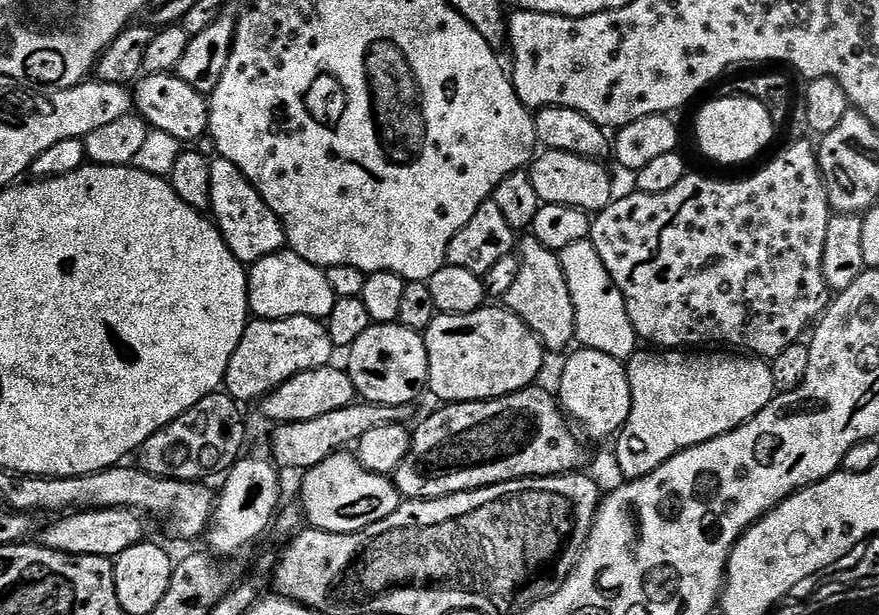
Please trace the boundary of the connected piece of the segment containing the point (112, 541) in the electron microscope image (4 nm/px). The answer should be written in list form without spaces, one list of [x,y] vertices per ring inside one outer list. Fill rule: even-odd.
[[[89,508],[61,515],[53,524],[48,524],[40,532],[39,543],[50,550],[75,556],[121,556],[130,546],[145,539],[144,524],[131,508]]]

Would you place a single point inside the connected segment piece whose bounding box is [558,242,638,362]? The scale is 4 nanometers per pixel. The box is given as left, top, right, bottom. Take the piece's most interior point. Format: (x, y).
(602, 322)

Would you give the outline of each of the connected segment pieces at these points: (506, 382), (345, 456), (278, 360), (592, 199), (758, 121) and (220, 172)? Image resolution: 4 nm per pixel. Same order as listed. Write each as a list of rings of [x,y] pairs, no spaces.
[[[485,306],[476,312],[461,316],[438,314],[430,322],[428,331],[423,333],[426,354],[428,355],[427,391],[433,392],[440,402],[467,402],[470,400],[497,400],[500,396],[509,396],[523,388],[537,383],[536,375],[544,368],[546,349],[540,340],[522,322],[503,306],[491,308]]]
[[[348,450],[336,451],[321,464],[303,473],[304,481],[300,484],[298,504],[302,509],[303,519],[311,527],[321,528],[323,532],[357,532],[374,522],[382,522],[382,518],[390,518],[390,514],[394,514],[394,510],[398,510],[398,506],[402,503],[401,494],[389,477],[366,470],[359,459],[353,453],[351,456],[350,453],[351,451]]]
[[[305,316],[281,320],[253,319],[238,342],[238,350],[234,350],[234,358],[230,358],[230,366],[226,366],[223,387],[237,402],[259,402],[280,384],[294,378],[294,374],[329,367],[333,363],[332,355],[334,349],[325,321]]]
[[[544,150],[533,159],[528,178],[533,183],[541,204],[574,206],[583,212],[595,214],[612,203],[612,176],[603,168],[600,160],[590,160],[587,156]]]
[[[739,94],[731,95],[702,105],[696,116],[696,140],[700,143],[700,152],[716,164],[744,164],[754,159],[778,132],[762,102]]]
[[[213,159],[208,165],[208,203],[210,216],[216,229],[222,234],[226,246],[245,266],[257,264],[262,258],[281,251],[285,247],[282,222],[266,206],[262,194],[254,190],[252,183],[229,160]]]

